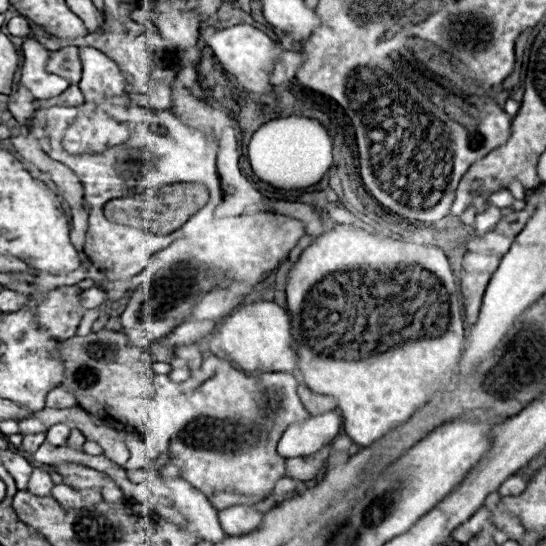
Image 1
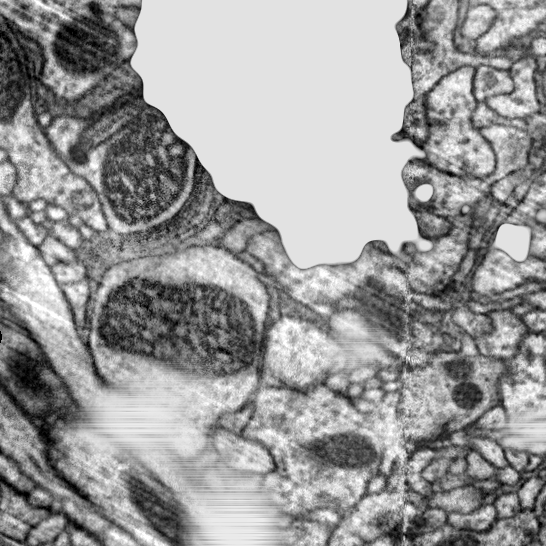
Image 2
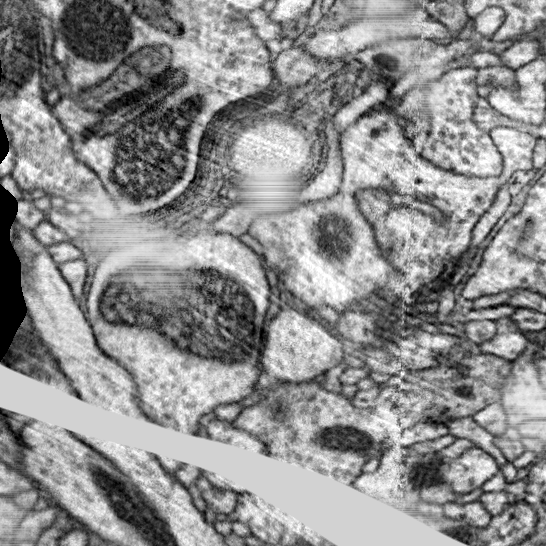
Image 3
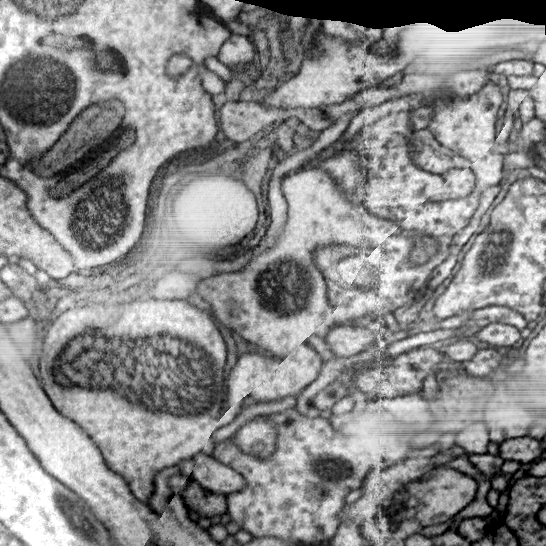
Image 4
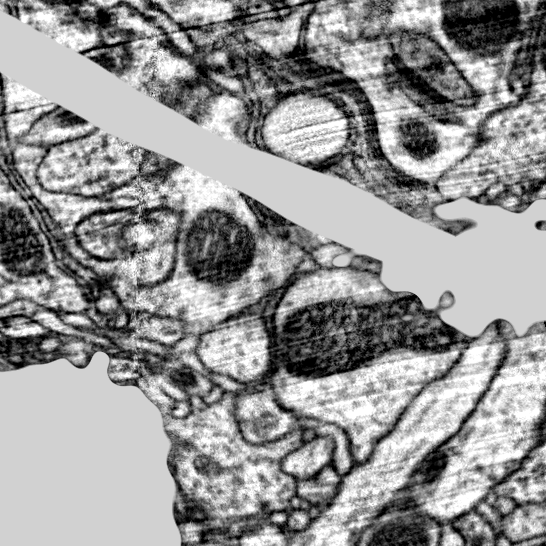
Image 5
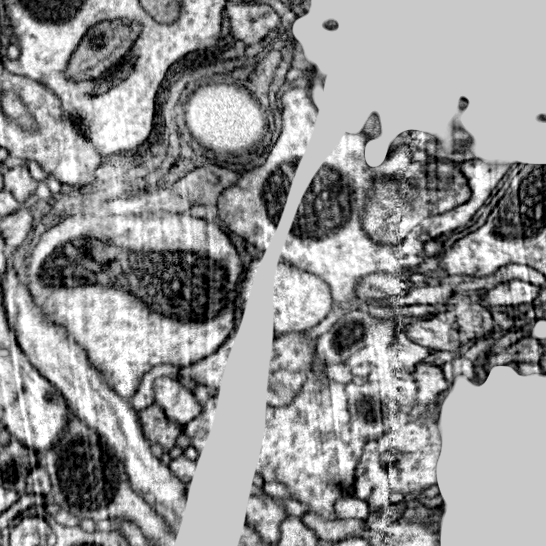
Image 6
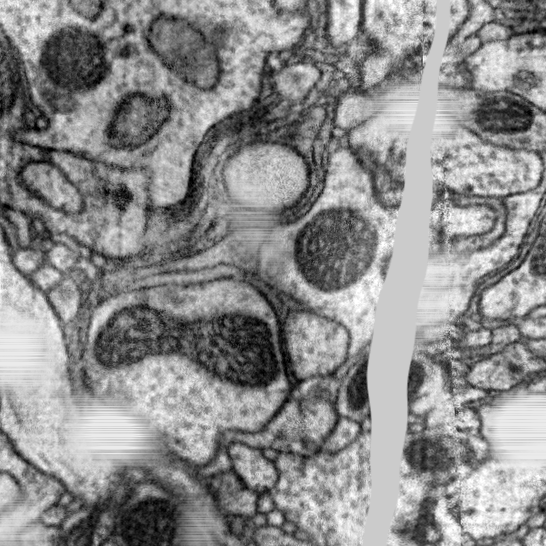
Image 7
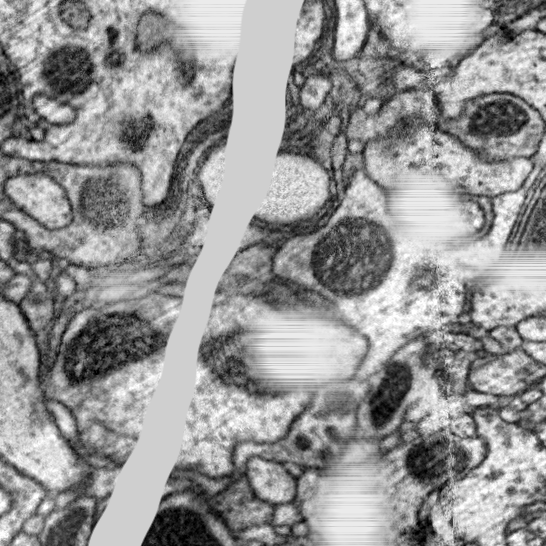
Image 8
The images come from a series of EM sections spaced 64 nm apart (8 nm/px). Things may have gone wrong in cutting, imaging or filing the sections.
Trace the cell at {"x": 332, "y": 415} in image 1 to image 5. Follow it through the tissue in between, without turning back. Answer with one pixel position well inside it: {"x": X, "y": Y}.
{"x": 303, "y": 464}

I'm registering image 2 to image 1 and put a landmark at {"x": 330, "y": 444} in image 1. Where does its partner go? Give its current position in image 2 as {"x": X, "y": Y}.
{"x": 220, "y": 459}

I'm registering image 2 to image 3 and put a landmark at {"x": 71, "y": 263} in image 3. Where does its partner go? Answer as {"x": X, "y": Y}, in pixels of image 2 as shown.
{"x": 70, "y": 281}

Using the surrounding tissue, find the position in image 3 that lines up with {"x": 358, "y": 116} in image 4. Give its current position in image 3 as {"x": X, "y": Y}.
{"x": 414, "y": 68}

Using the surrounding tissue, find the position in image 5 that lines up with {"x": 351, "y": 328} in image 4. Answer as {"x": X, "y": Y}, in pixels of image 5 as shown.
{"x": 164, "y": 319}

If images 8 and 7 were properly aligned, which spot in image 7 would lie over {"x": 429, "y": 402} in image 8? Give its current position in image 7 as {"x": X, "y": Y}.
{"x": 436, "y": 398}

